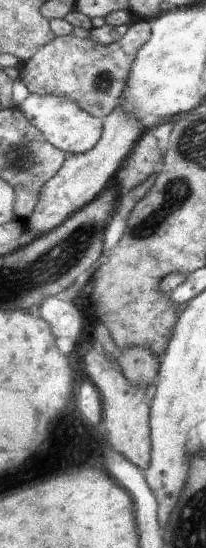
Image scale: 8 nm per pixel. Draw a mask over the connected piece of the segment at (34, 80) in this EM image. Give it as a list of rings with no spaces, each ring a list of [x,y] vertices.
[[[145,19],[130,24],[126,34],[108,46],[100,46],[88,37],[83,39],[72,34],[55,36],[28,62],[20,65],[20,80],[30,94],[68,96],[88,114],[104,118],[118,105],[130,76],[132,62],[150,36],[150,23]]]

